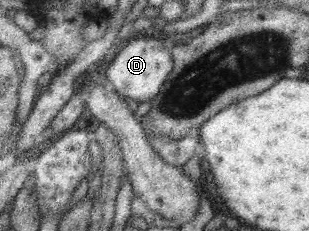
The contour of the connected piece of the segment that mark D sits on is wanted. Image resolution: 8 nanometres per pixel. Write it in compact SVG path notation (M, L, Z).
M148 32L132 35L126 43L104 71L104 81L121 98L129 98L137 104L149 102L160 92L161 85L172 71L172 58L164 49L163 41Z

